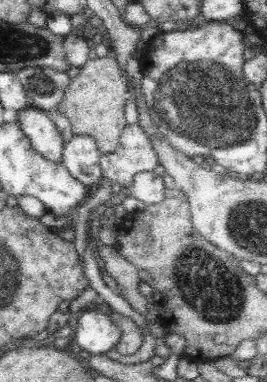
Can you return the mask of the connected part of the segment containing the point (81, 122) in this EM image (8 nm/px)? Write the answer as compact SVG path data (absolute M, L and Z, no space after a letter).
M110 54L100 58L95 56L70 78L68 90L63 92L63 98L54 111L67 117L73 135L89 136L100 153L110 153L117 147L121 131L127 125L123 117L127 98L127 79L123 77L115 57Z

